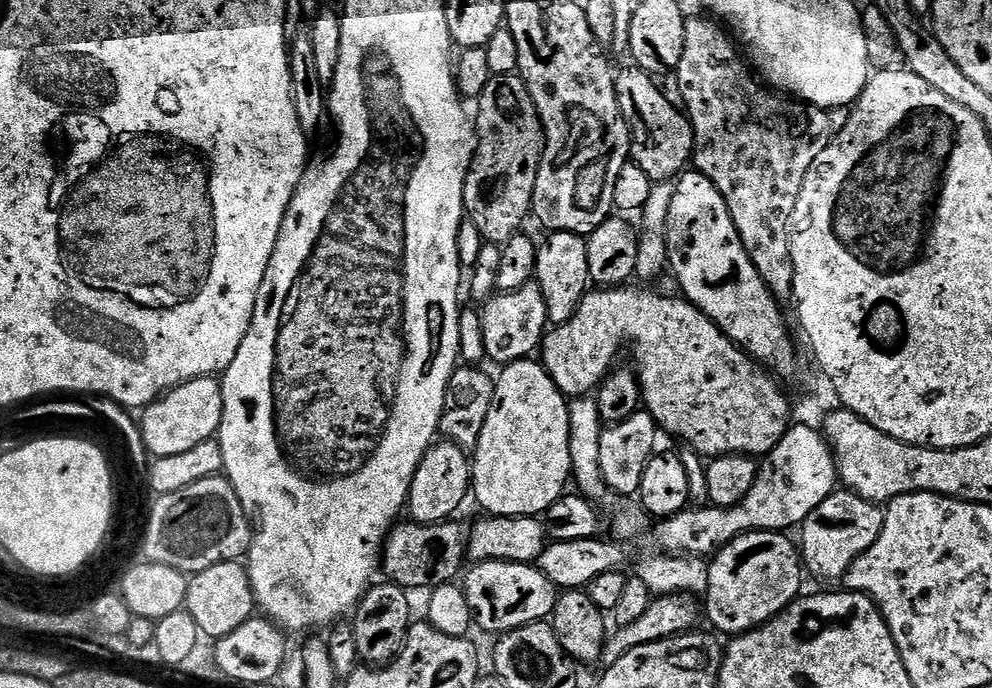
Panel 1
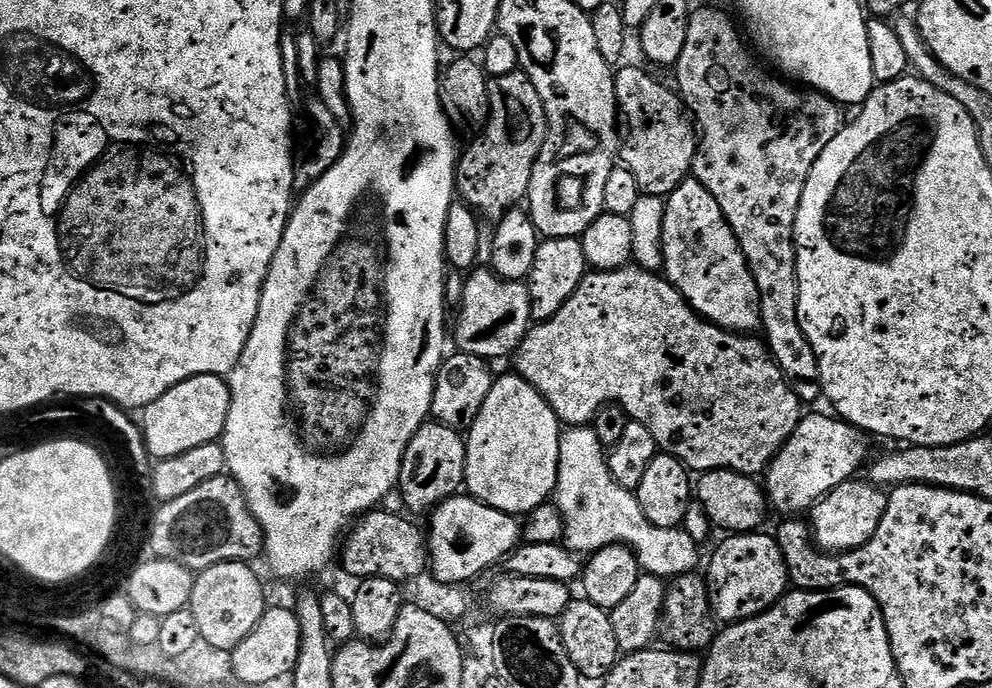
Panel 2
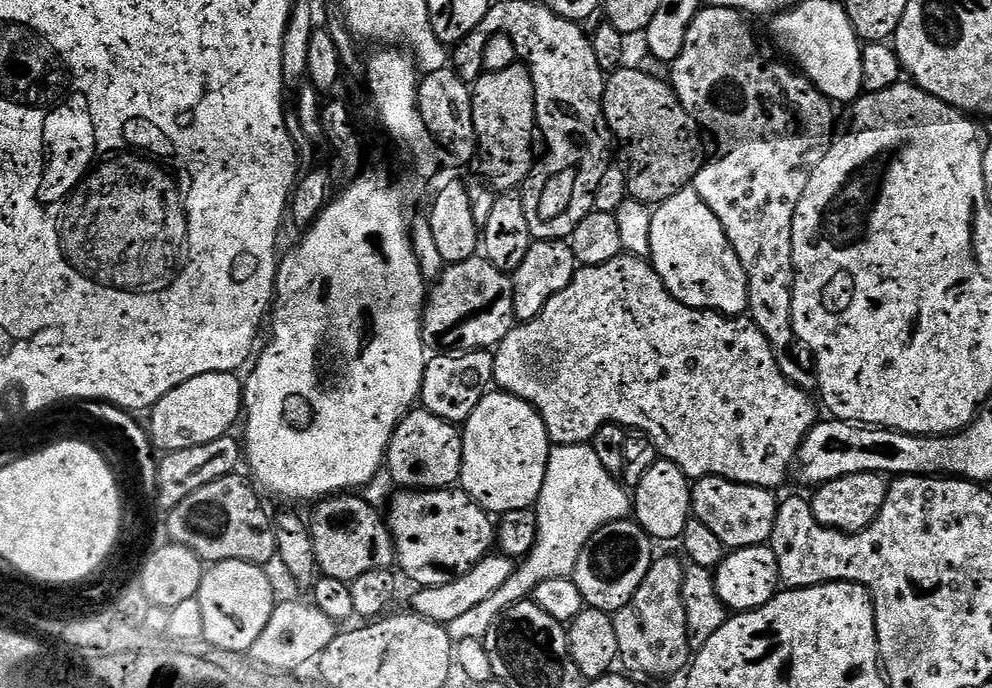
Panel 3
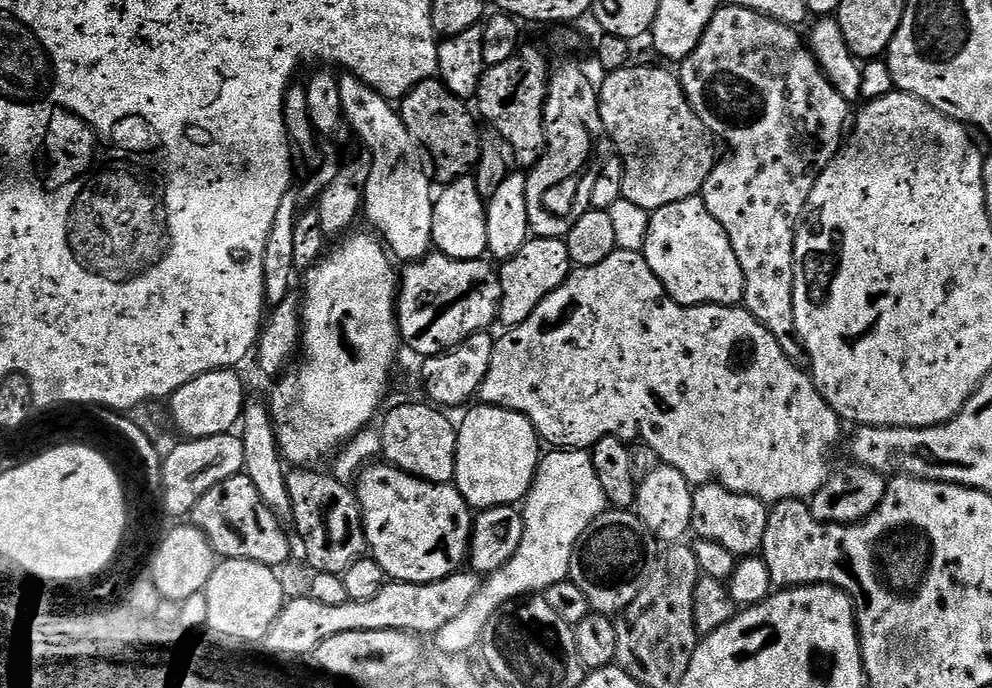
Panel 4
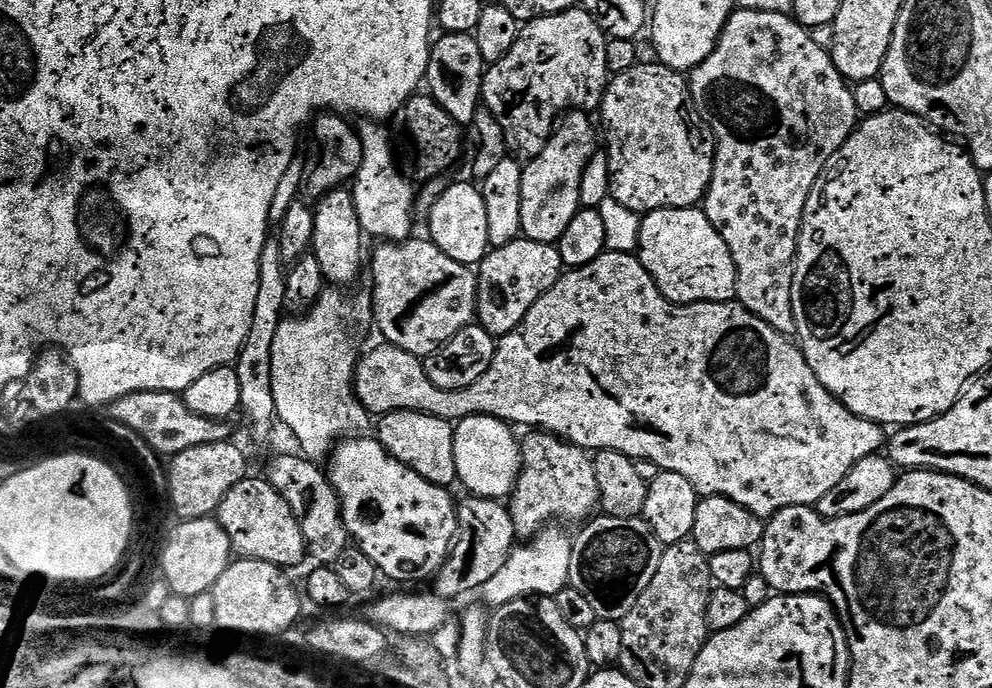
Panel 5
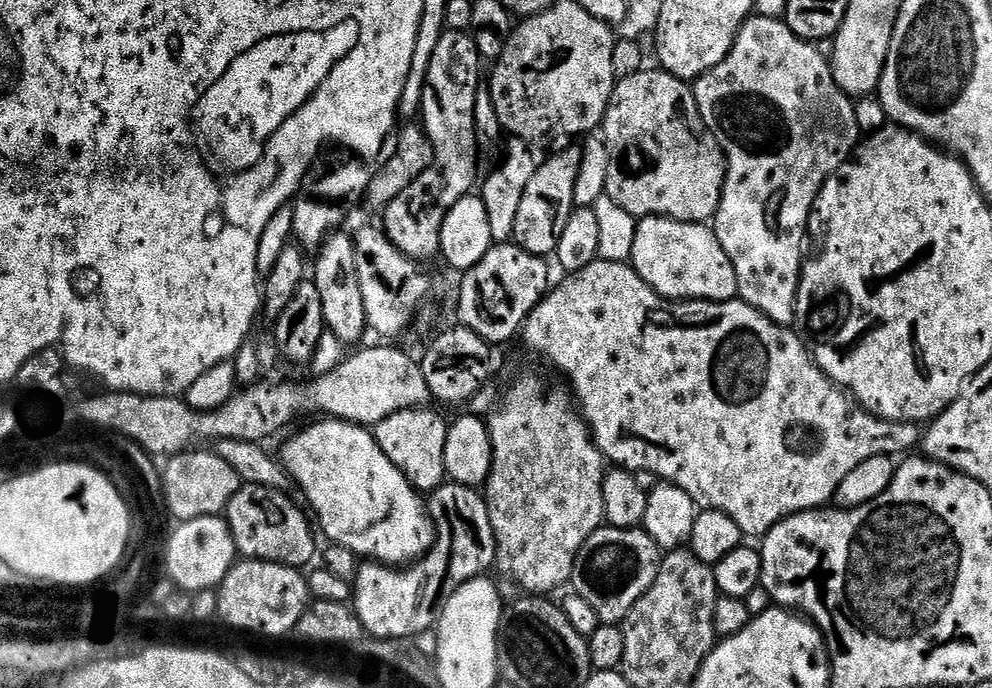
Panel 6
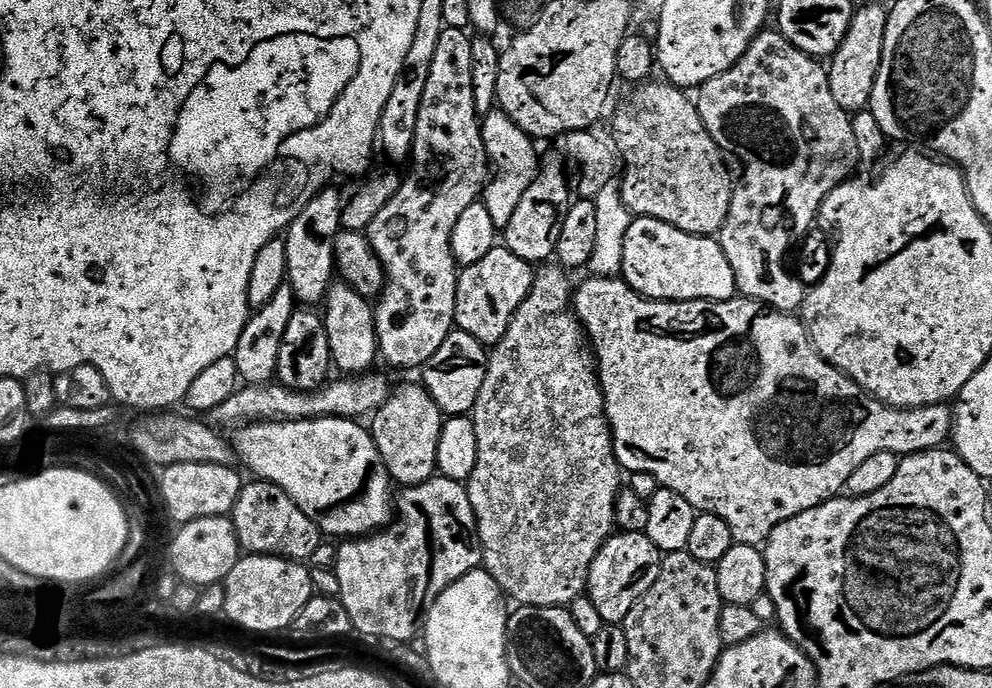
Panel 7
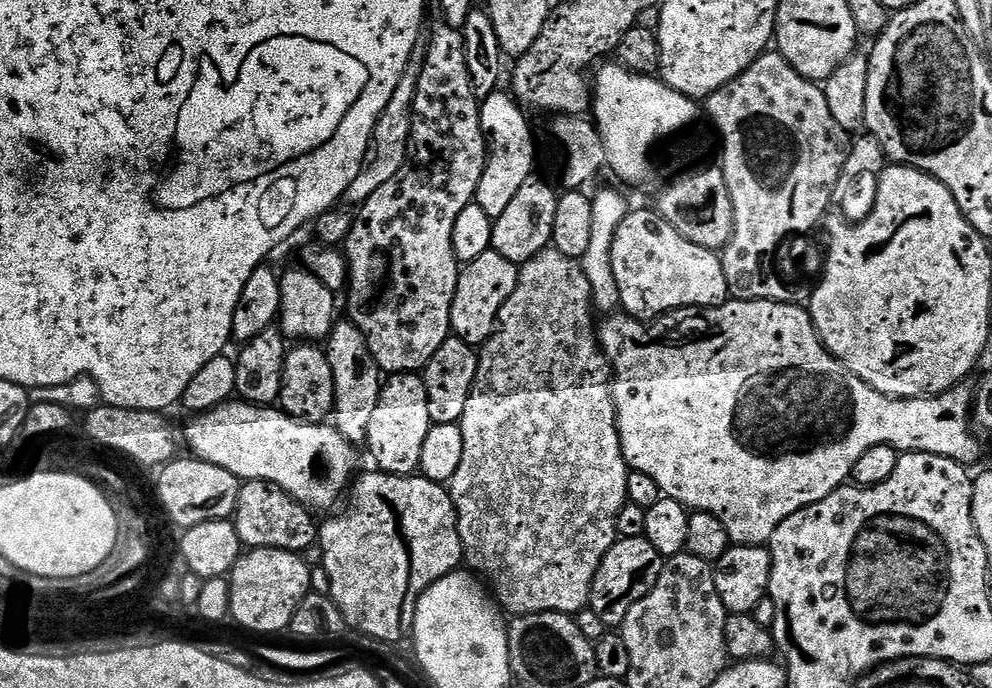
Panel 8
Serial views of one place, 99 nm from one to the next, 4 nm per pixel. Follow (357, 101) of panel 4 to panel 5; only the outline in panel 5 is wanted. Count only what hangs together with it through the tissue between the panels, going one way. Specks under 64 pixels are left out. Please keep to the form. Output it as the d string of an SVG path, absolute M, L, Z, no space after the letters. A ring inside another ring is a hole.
M361 119L356 126L362 142L363 156L356 177L352 181L352 199L359 223L365 235L389 243L405 243L412 235L412 206L416 204L415 191L400 174L392 152L391 131L379 121Z

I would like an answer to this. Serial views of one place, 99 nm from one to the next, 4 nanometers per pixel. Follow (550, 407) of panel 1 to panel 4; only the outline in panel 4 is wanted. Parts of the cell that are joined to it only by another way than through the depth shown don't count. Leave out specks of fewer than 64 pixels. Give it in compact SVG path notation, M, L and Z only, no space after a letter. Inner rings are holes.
M482 403L475 407L463 413L464 421L456 429L455 486L473 510L519 505L535 482L542 457L541 438L526 417L509 408Z

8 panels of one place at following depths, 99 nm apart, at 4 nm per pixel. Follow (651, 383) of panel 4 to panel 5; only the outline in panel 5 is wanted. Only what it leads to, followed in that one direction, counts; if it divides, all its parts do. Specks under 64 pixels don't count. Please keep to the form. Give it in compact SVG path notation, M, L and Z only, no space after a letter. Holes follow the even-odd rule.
M605 250L601 256L594 258L594 262L565 271L560 281L550 290L546 290L546 294L542 294L542 298L538 298L534 306L530 306L526 318L522 318L519 326L510 334L497 339L494 362L490 362L490 370L486 370L486 374L482 374L482 378L474 382L474 386L466 386L453 392L438 390L438 386L430 382L421 357L395 348L387 342L381 345L381 348L376 348L373 352L364 352L359 357L355 373L356 399L373 417L379 418L388 412L421 412L449 422L459 422L471 416L498 418L509 426L521 424L524 428L532 428L528 430L539 430L544 434L558 436L561 440L576 445L577 448L596 452L614 450L661 472L682 474L682 478L686 478L686 482L690 482L690 486L694 486L694 490L701 497L730 498L730 502L738 502L738 506L750 510L750 514L761 518L770 518L790 506L799 504L815 506L829 490L834 490L834 486L842 482L842 478L846 478L850 466L862 462L862 458L877 455L886 444L885 429L872 420L856 416L841 400L835 400L826 390L826 386L818 382L803 352L789 337L783 336L781 332L762 322L762 318L746 310L739 302L672 304L660 293L654 278L650 278L646 266L642 266L639 255L630 252Z

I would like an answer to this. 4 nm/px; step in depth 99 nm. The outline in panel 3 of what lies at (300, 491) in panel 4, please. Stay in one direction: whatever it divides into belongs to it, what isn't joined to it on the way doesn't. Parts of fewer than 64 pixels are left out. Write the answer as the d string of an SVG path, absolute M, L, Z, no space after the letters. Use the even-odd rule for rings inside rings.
M337 494L334 496L329 496L319 501L319 503L317 503L313 508L316 508L312 512L312 520L310 518L313 552L316 555L316 567L321 573L323 573L323 575L329 576L330 578L338 578L342 582L351 584L353 580L361 578L362 574L367 574L372 570L378 570L379 568L391 569L393 565L396 564L396 547L392 541L392 534L388 531L385 517L381 515L381 513L379 516L379 514L376 513L375 506L372 504L367 504L367 502L364 501L362 497L360 497L360 494Z

